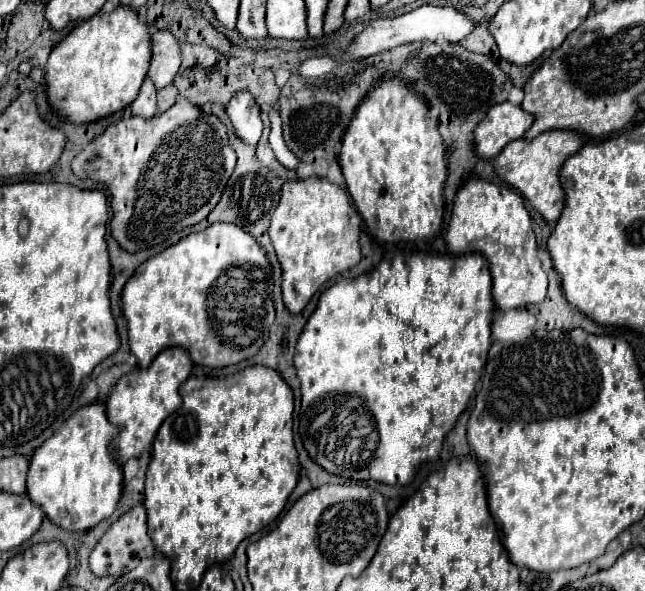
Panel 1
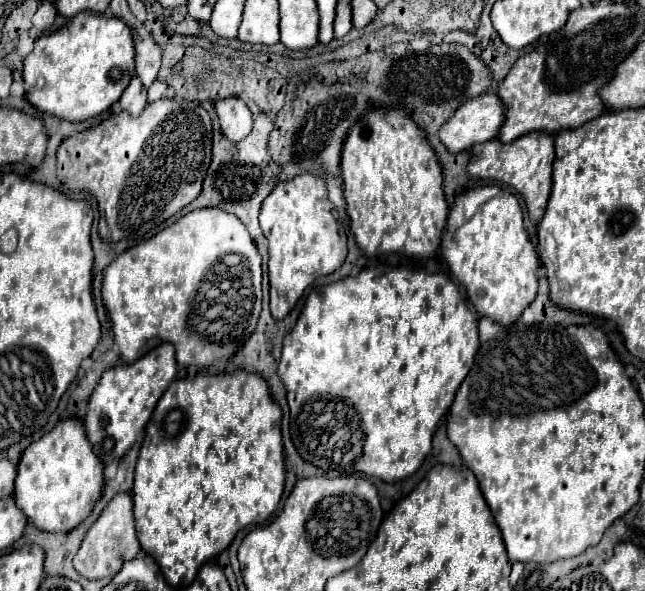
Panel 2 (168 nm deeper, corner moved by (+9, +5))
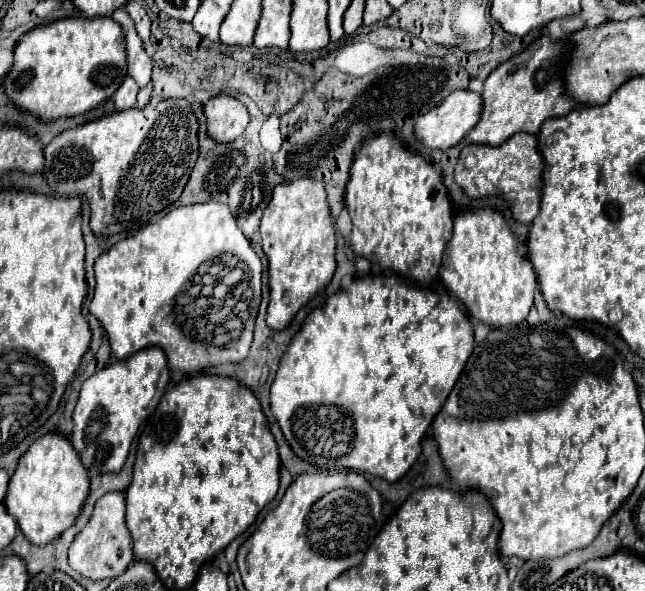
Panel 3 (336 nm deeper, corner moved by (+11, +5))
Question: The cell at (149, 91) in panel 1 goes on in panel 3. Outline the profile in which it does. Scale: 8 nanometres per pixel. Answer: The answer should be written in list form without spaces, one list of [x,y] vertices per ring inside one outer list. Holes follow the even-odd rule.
[[[128,76],[122,86],[116,90],[114,94],[114,104],[116,104],[116,110],[128,110],[128,108],[134,108],[136,106],[136,96],[138,96],[138,84]]]

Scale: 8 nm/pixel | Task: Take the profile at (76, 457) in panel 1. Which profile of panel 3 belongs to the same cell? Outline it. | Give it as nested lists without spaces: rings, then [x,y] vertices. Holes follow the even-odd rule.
[[[50,432],[38,438],[18,460],[18,468],[10,478],[4,506],[18,520],[20,530],[32,544],[48,544],[76,522],[88,494],[90,478],[80,454],[72,448],[68,436]]]

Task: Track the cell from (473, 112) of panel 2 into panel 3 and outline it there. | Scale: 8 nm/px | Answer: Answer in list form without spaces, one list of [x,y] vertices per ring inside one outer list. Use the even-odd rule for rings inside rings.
[[[456,90],[452,92],[452,96],[448,96],[448,100],[444,100],[444,104],[440,104],[440,108],[434,108],[432,112],[416,120],[416,136],[428,148],[448,150],[464,142],[466,134],[478,124],[480,116],[482,116],[482,96],[476,92],[468,92],[468,90]]]

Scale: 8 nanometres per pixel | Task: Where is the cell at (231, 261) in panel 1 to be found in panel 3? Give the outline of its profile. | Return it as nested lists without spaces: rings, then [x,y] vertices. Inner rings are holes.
[[[204,202],[204,204],[174,208],[164,218],[140,228],[136,236],[126,238],[126,240],[118,242],[116,246],[112,246],[108,252],[104,252],[94,262],[94,272],[96,272],[96,288],[94,288],[94,298],[90,302],[90,312],[102,322],[104,330],[106,330],[106,336],[110,340],[110,346],[112,346],[112,354],[118,360],[126,360],[128,356],[132,356],[138,350],[144,350],[148,346],[158,346],[158,348],[162,348],[166,352],[172,370],[192,372],[192,370],[202,370],[206,366],[216,366],[216,364],[226,364],[226,362],[242,362],[248,356],[258,306],[262,302],[262,262],[256,256],[256,252],[252,250],[246,236],[242,234],[240,226],[236,224],[234,214],[228,210],[226,204]]]

